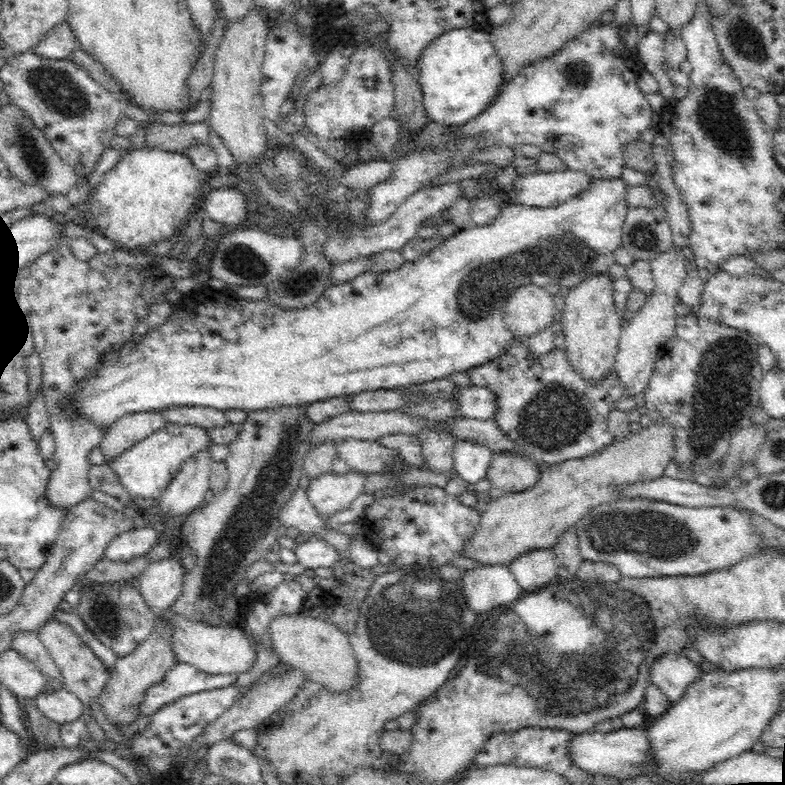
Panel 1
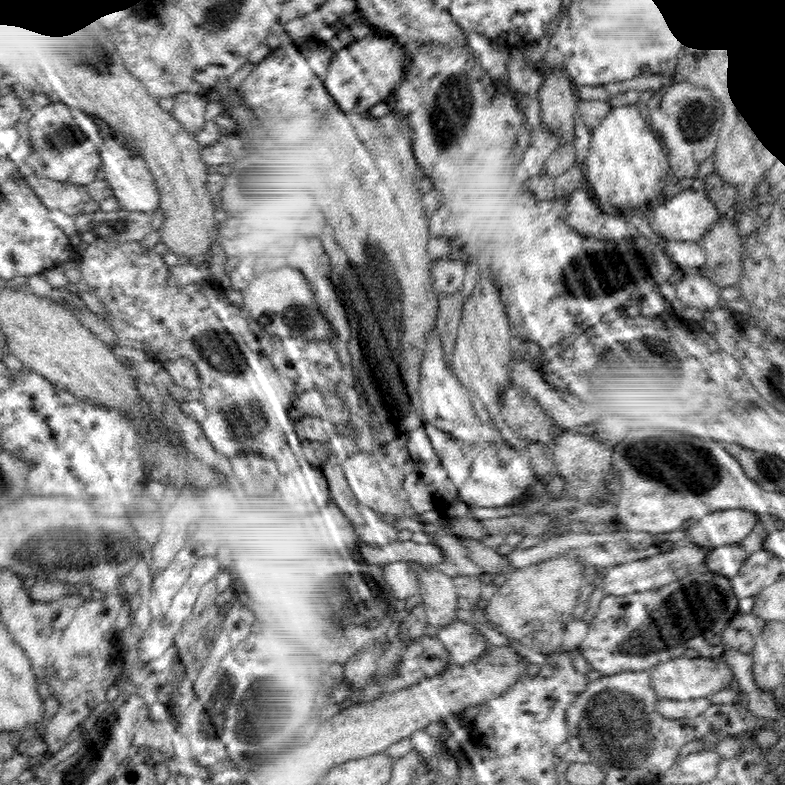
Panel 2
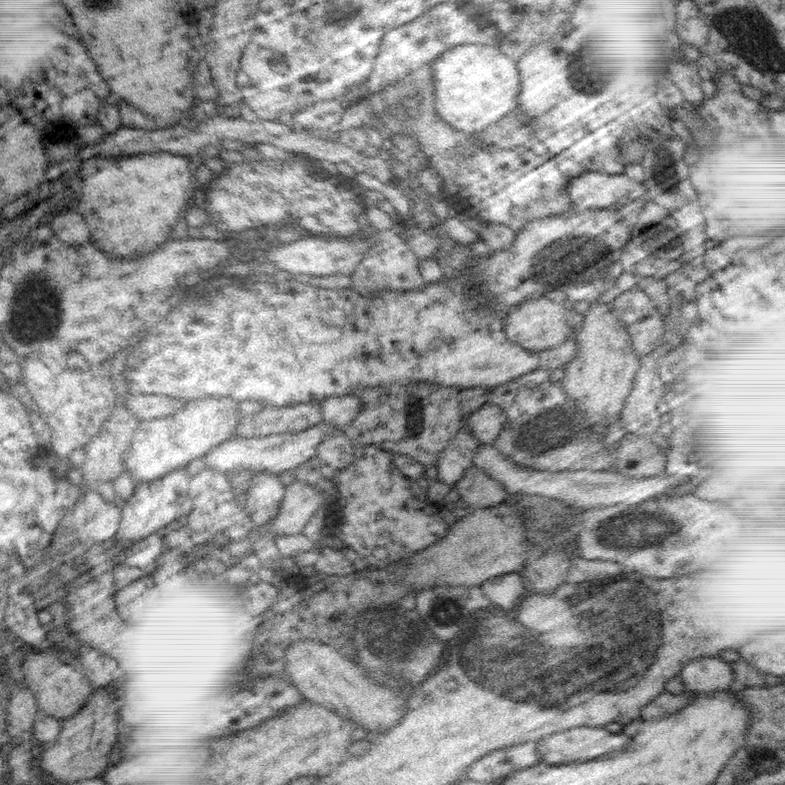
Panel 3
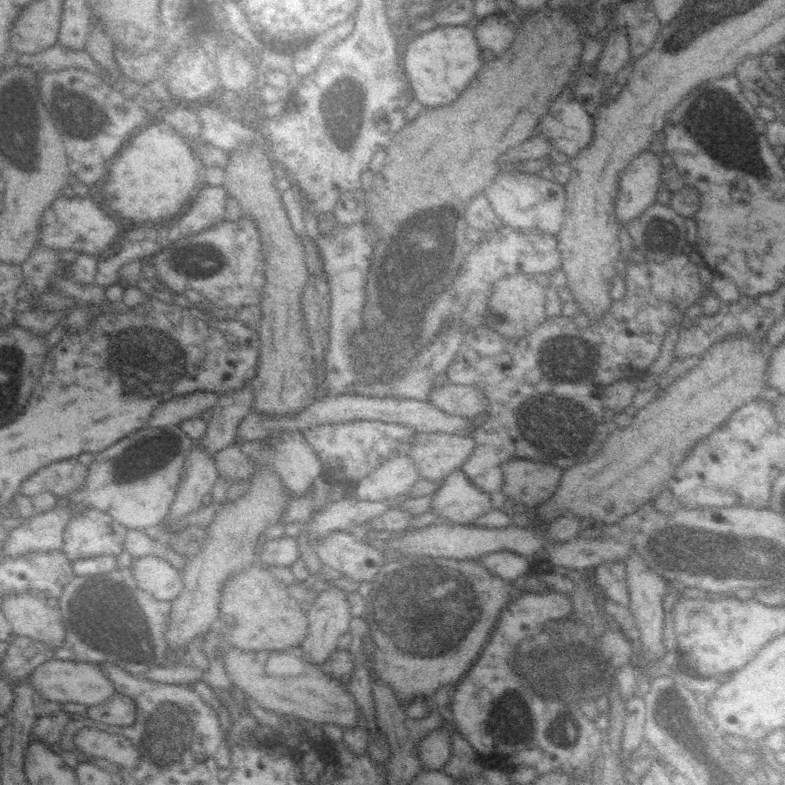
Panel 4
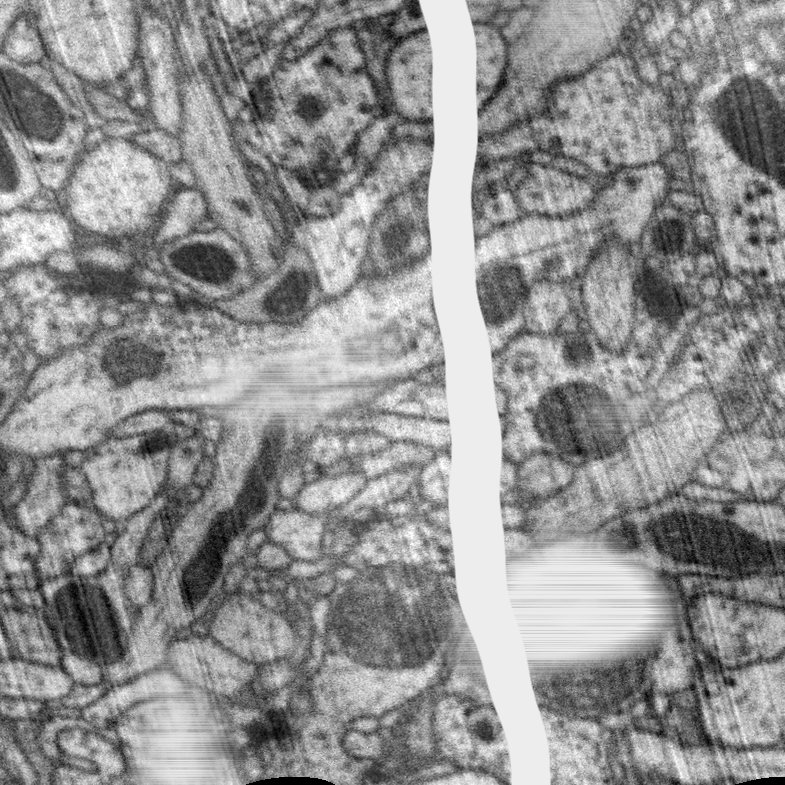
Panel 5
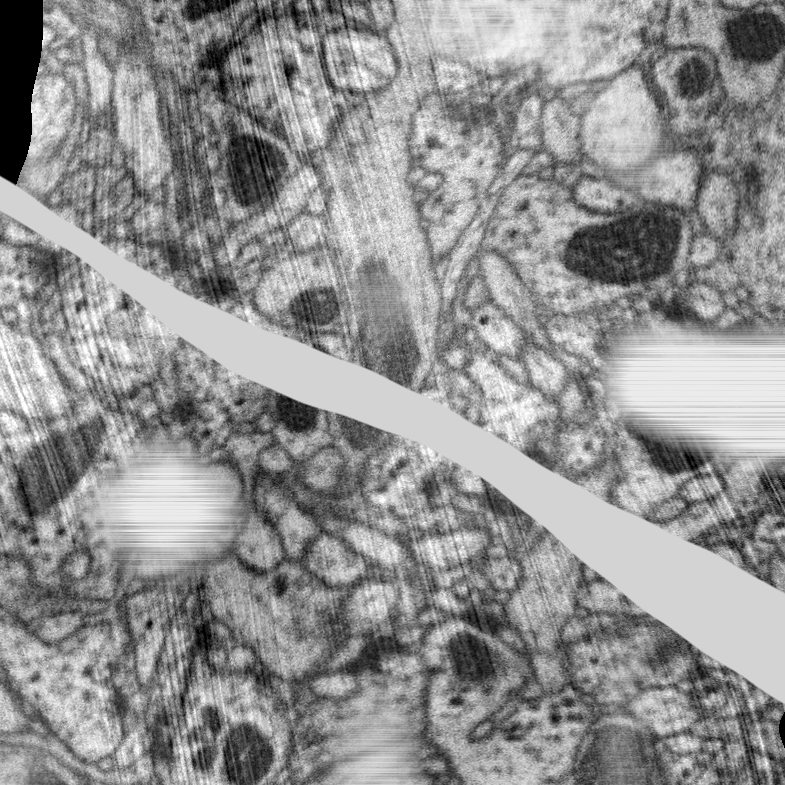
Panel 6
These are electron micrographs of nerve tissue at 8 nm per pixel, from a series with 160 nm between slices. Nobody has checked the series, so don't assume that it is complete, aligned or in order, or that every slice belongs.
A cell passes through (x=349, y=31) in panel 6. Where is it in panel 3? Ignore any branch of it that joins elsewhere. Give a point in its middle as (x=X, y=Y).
(x=476, y=86)

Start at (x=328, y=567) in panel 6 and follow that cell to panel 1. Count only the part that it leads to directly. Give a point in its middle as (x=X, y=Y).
(x=472, y=461)

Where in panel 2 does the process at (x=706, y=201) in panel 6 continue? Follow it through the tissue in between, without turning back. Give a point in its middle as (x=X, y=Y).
(x=722, y=244)

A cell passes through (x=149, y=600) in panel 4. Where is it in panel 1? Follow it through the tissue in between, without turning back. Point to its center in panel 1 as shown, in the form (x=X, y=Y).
(x=115, y=613)

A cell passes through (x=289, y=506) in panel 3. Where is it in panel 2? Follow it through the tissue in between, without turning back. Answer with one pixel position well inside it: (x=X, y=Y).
(x=363, y=474)

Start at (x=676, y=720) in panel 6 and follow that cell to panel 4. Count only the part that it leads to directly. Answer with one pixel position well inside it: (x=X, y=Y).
(x=64, y=682)

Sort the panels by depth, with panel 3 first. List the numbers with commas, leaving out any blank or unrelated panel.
3, 1, 5, 4, 2, 6

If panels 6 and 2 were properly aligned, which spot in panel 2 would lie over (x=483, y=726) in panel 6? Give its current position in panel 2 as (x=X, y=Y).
(x=484, y=694)

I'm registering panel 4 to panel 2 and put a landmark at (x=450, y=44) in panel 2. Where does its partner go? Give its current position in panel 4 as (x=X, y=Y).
(x=350, y=54)

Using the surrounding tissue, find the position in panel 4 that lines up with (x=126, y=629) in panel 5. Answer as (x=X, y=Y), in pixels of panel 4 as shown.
(x=148, y=626)

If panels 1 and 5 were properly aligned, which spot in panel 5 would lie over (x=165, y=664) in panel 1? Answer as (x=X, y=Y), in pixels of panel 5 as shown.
(x=141, y=667)

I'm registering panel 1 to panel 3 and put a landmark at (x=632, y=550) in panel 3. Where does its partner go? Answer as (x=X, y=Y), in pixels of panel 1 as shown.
(x=626, y=549)

